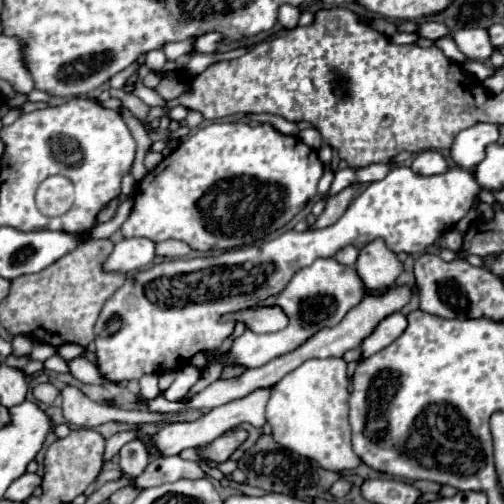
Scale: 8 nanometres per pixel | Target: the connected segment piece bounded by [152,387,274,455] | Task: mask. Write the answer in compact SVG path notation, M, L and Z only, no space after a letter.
M274 387L268 389L254 389L252 393L248 393L248 397L230 401L228 405L220 405L216 409L210 409L208 413L202 413L198 419L194 421L182 421L182 423L172 423L166 429L162 429L160 433L156 433L152 439L156 443L156 447L162 451L162 455L178 455L182 449L186 447L202 447L208 445L210 441L214 441L216 437L220 437L222 433L226 433L228 429L240 425L240 423L250 423L254 427L262 427L266 423L266 401L270 397Z

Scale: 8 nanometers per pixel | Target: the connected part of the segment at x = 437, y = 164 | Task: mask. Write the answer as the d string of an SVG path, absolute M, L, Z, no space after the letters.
M422 151L414 159L412 169L416 173L420 173L420 175L438 175L438 173L446 173L448 171L448 163L438 151Z

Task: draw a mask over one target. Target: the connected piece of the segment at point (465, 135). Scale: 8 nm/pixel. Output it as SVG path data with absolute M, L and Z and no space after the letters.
M478 123L470 129L458 133L452 145L452 159L462 169L472 169L484 159L484 149L490 143L498 141L498 125Z

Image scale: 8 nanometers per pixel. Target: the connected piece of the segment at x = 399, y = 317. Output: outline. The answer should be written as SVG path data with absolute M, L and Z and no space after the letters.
M392 313L388 315L384 321L380 321L380 325L376 325L376 329L362 341L360 351L364 353L362 359L378 353L380 349L388 347L396 337L402 335L402 331L406 329L406 317L402 313Z

